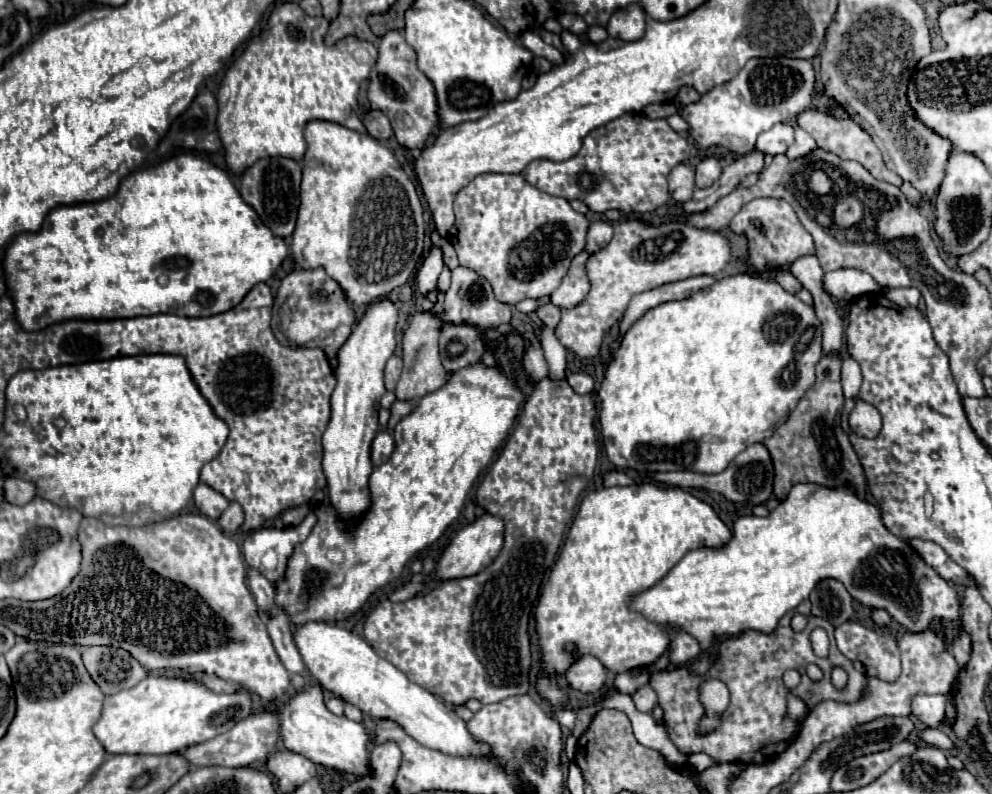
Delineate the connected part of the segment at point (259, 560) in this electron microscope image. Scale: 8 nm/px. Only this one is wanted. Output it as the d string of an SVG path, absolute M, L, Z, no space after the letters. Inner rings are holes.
M310 512L302 524L288 528L260 528L244 540L242 554L252 570L258 570L272 584L284 578L286 562L298 542L304 542L316 524L316 514Z

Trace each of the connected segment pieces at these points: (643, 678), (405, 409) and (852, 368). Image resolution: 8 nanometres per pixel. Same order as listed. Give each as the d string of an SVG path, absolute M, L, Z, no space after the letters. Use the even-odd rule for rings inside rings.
M648 670L642 672L642 674L638 674L638 676L622 672L622 674L616 674L616 678L612 682L612 688L618 690L618 692L622 692L622 694L634 694L638 688L646 686L648 680L650 680L650 672Z
M396 400L394 406L390 408L390 420L388 420L388 430L394 430L394 426L408 414L412 412L412 402L402 402L402 400Z
M844 358L844 362L842 362L842 388L844 388L844 396L846 398L856 398L858 390L860 390L860 384L862 384L860 366L856 364L856 360Z

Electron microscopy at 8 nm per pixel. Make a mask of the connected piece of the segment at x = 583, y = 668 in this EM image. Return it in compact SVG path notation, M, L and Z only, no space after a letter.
M580 656L576 662L570 664L564 678L578 692L598 694L606 682L606 670L594 656Z

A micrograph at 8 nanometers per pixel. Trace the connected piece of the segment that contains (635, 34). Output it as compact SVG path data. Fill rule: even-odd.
M630 4L612 14L608 26L608 34L620 40L640 40L646 30L646 12L640 4Z

